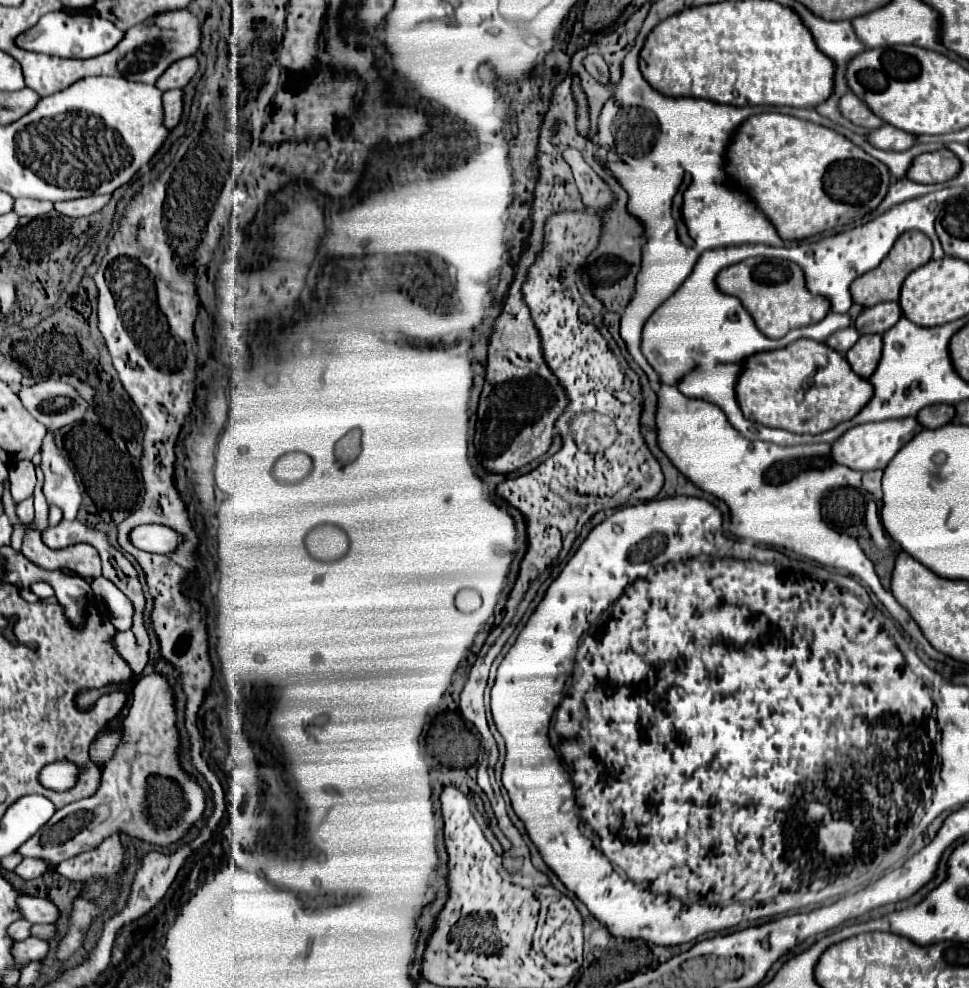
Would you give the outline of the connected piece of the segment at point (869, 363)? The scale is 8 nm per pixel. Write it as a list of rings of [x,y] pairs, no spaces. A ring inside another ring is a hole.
[[[862,335],[858,343],[846,353],[846,359],[856,375],[868,379],[878,367],[882,355],[882,335]]]

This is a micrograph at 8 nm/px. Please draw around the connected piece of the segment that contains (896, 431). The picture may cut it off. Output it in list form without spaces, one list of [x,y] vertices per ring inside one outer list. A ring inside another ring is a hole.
[[[906,417],[906,419],[888,419],[888,421],[878,421],[878,423],[864,423],[848,429],[834,445],[832,445],[832,459],[840,465],[846,465],[850,469],[858,471],[874,471],[874,469],[884,469],[888,461],[898,453],[900,447],[904,447],[918,431],[924,427],[918,423],[916,417]]]

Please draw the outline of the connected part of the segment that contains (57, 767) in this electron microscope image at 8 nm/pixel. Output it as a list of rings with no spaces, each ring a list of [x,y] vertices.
[[[54,761],[54,763],[48,763],[48,767],[42,767],[38,779],[40,779],[42,787],[62,793],[62,791],[70,791],[72,787],[76,787],[80,771],[84,771],[84,769],[78,763]]]

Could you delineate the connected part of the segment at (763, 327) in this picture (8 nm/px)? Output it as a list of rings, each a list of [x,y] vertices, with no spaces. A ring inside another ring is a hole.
[[[752,257],[722,269],[716,277],[716,283],[720,291],[726,291],[728,295],[742,301],[756,327],[770,339],[780,339],[790,329],[818,323],[830,313],[830,301],[826,297],[812,295],[806,287],[802,269],[788,259]]]

